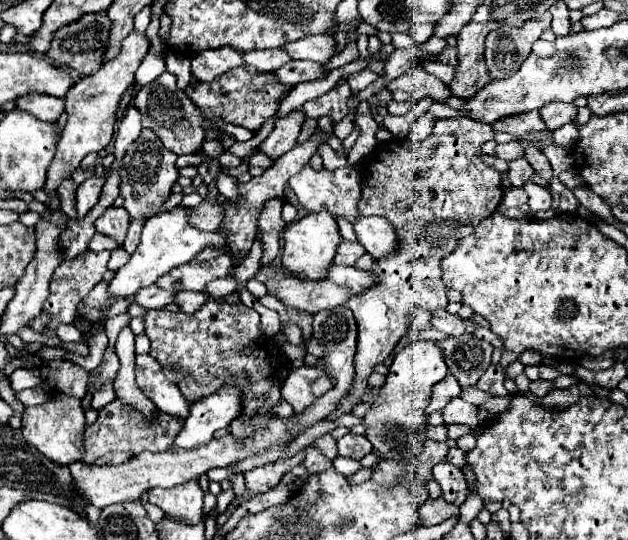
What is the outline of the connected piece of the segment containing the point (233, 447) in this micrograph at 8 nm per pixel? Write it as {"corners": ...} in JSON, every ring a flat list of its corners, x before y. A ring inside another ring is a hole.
{"corners":[[276,415,276,417,268,419,268,423,256,433,256,437,252,441,246,441,246,443,240,443,236,437,226,435,224,439,212,439,208,445,202,445,202,449,194,449,194,451,186,451,186,453,142,451,122,465,102,465,102,467,98,467,98,465,86,465,86,463,78,461,78,463,70,465,72,491,76,495,82,495,84,499,88,499,88,503,92,503,100,509,106,507,106,505,114,505,114,503,134,501,134,499,140,499,140,495,144,491,150,491,152,487,174,487,174,485,186,483,190,479,198,479,202,473,206,473,212,467,228,467,232,463,246,459,248,455,264,451,274,441,288,437,286,427,288,427,288,419]]}

